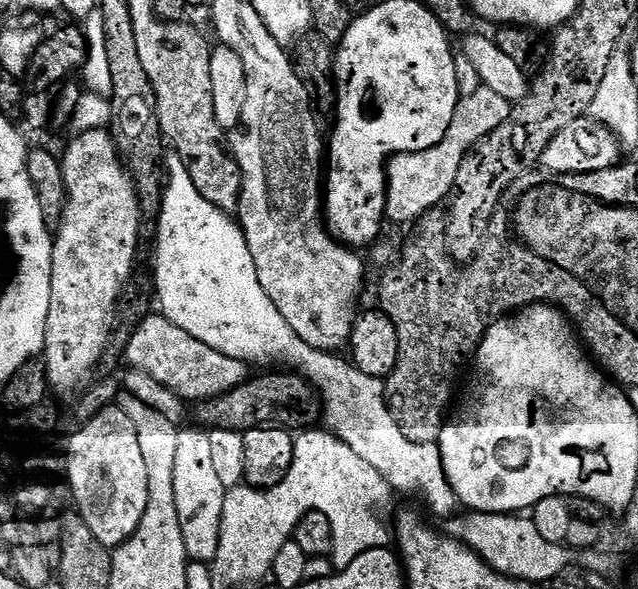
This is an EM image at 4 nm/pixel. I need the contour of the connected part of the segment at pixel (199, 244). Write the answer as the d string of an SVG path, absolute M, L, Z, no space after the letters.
M171 155L166 158L165 177L167 182L157 222L159 246L155 249L155 281L153 280L157 290L158 308L159 305L163 308L160 309L162 316L177 323L181 331L189 331L193 339L209 343L209 347L213 347L213 351L221 351L221 355L267 365L263 367L286 367L306 377L321 398L321 417L324 422L327 420L325 425L332 435L341 439L341 443L353 447L353 451L357 451L357 455L361 455L365 463L370 463L377 471L381 471L392 490L412 493L413 496L420 497L437 516L443 517L442 519L450 518L461 504L450 486L438 444L422 445L405 439L405 435L401 435L401 427L389 411L385 385L380 378L365 375L365 371L358 369L346 356L309 347L309 343L305 343L305 339L301 339L297 331L293 331L293 327L285 323L285 315L281 315L281 311L273 307L273 299L265 295L265 287L261 287L261 279L257 279L257 267L253 264L253 255L249 255L249 247L238 220L232 219L222 209L213 207L213 203L209 203L209 199L201 195L180 157Z

